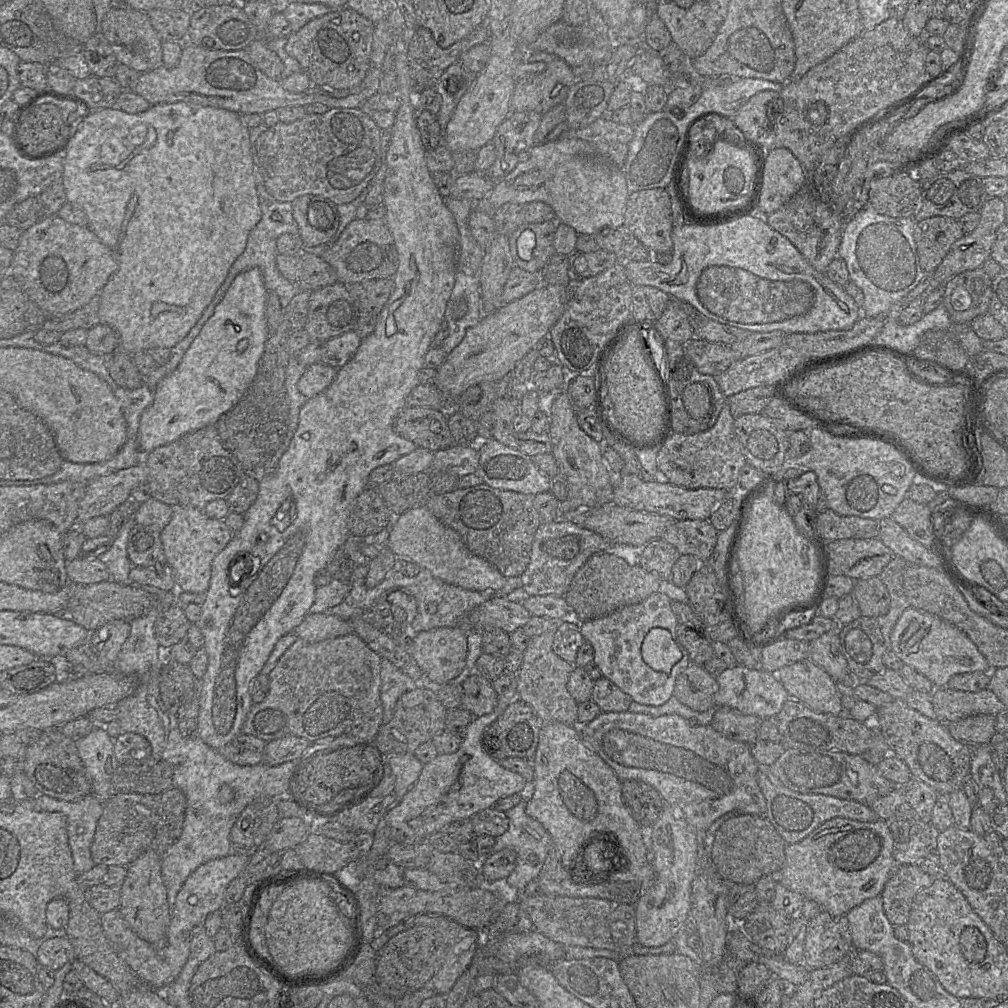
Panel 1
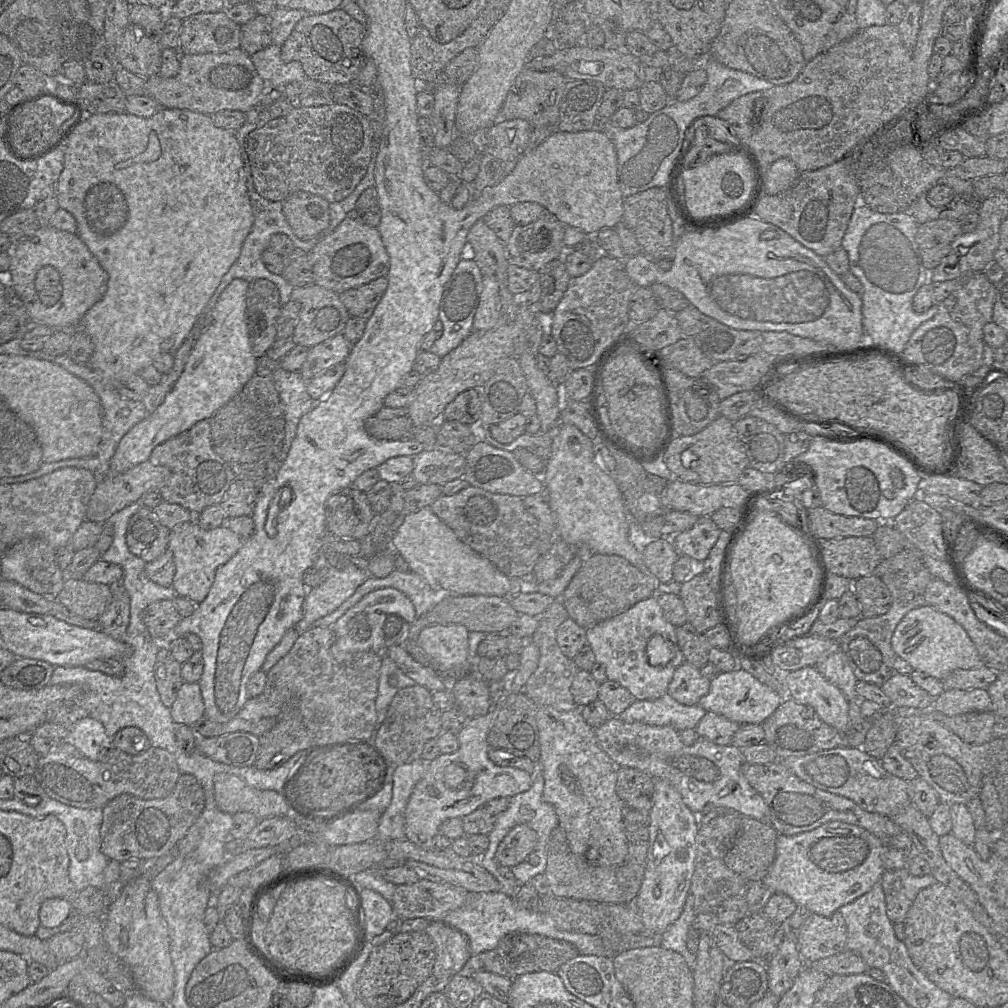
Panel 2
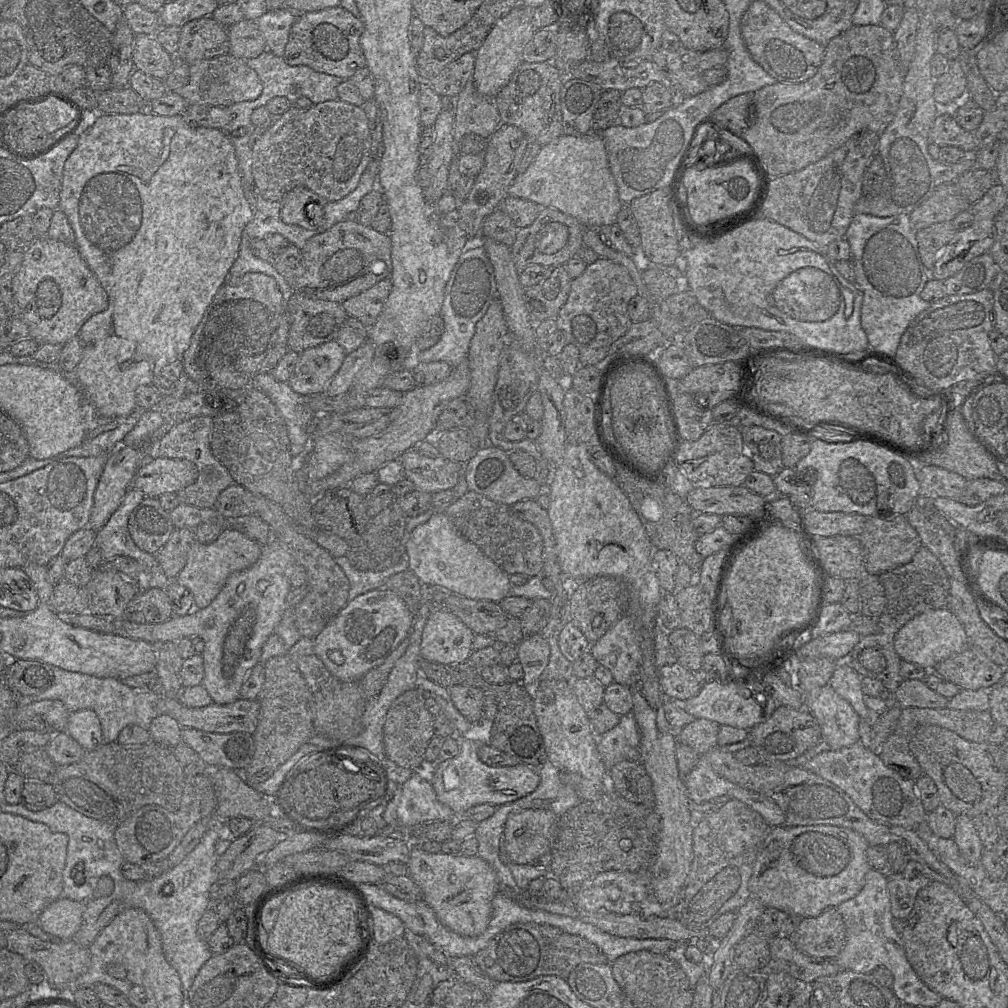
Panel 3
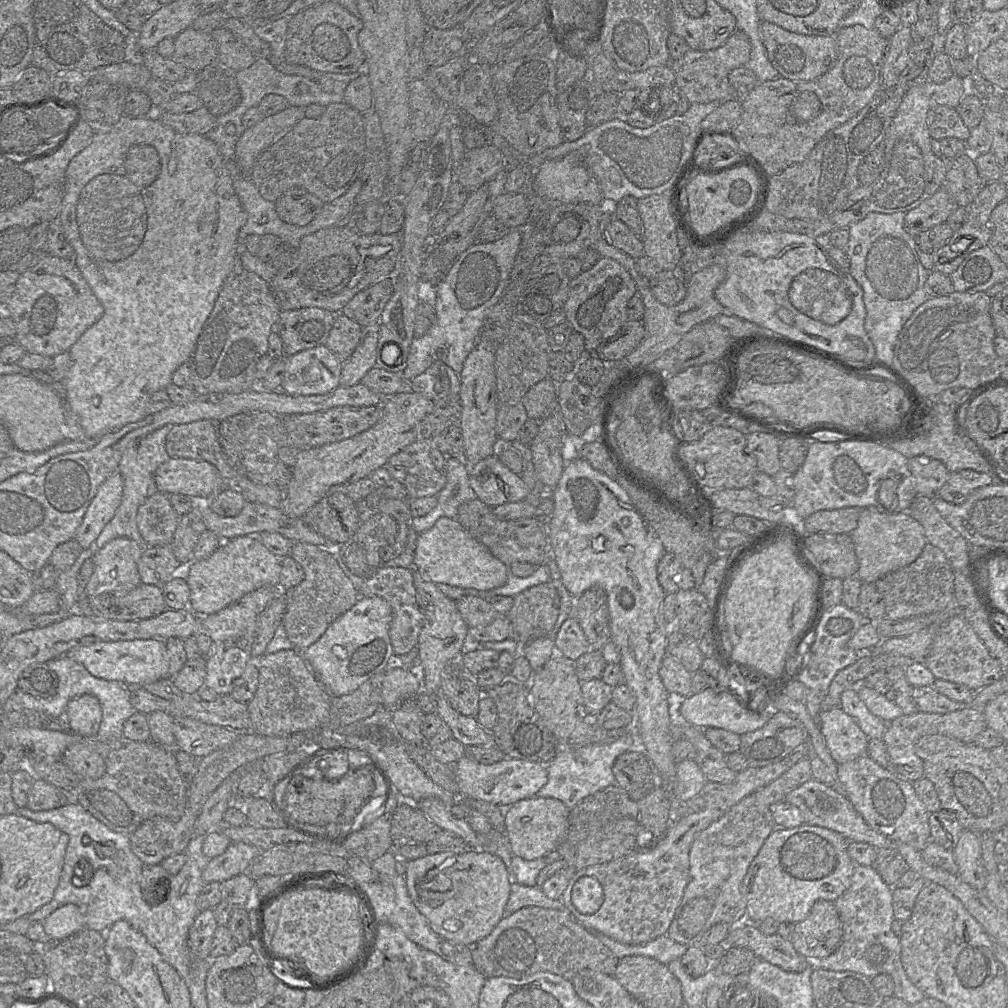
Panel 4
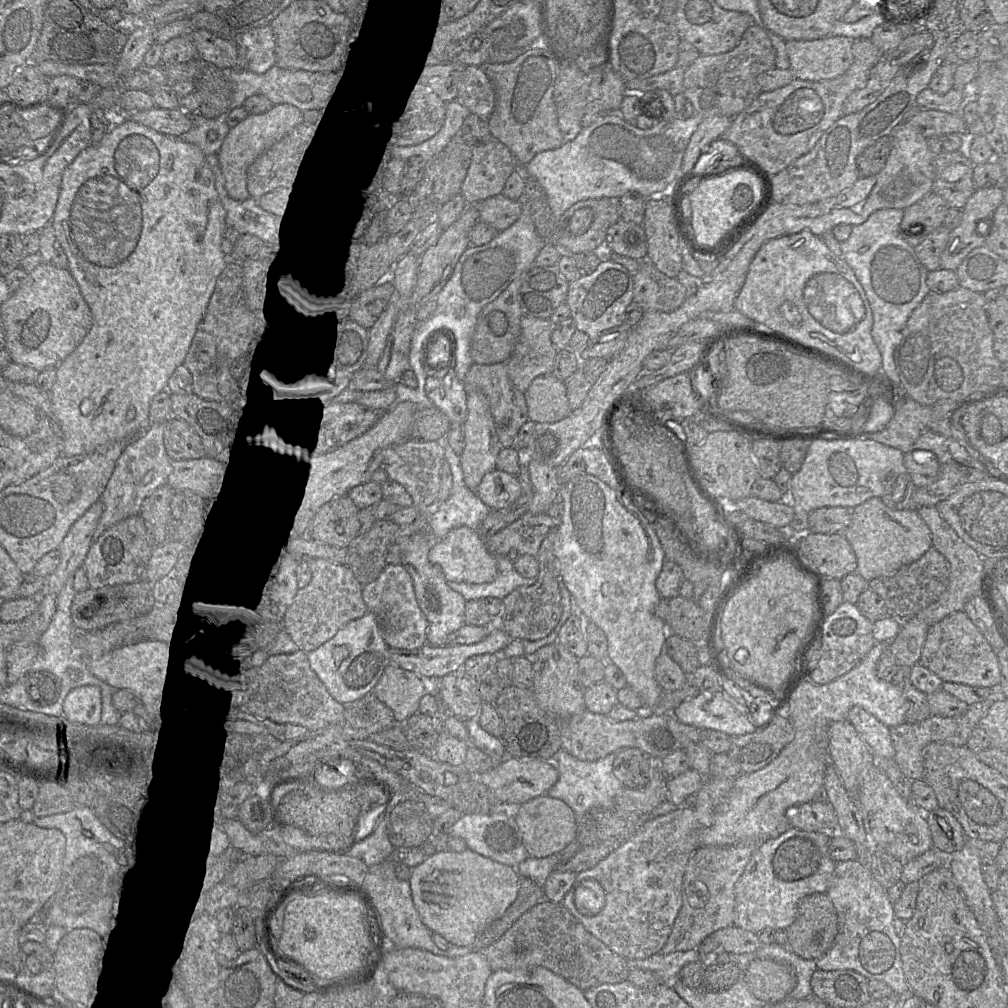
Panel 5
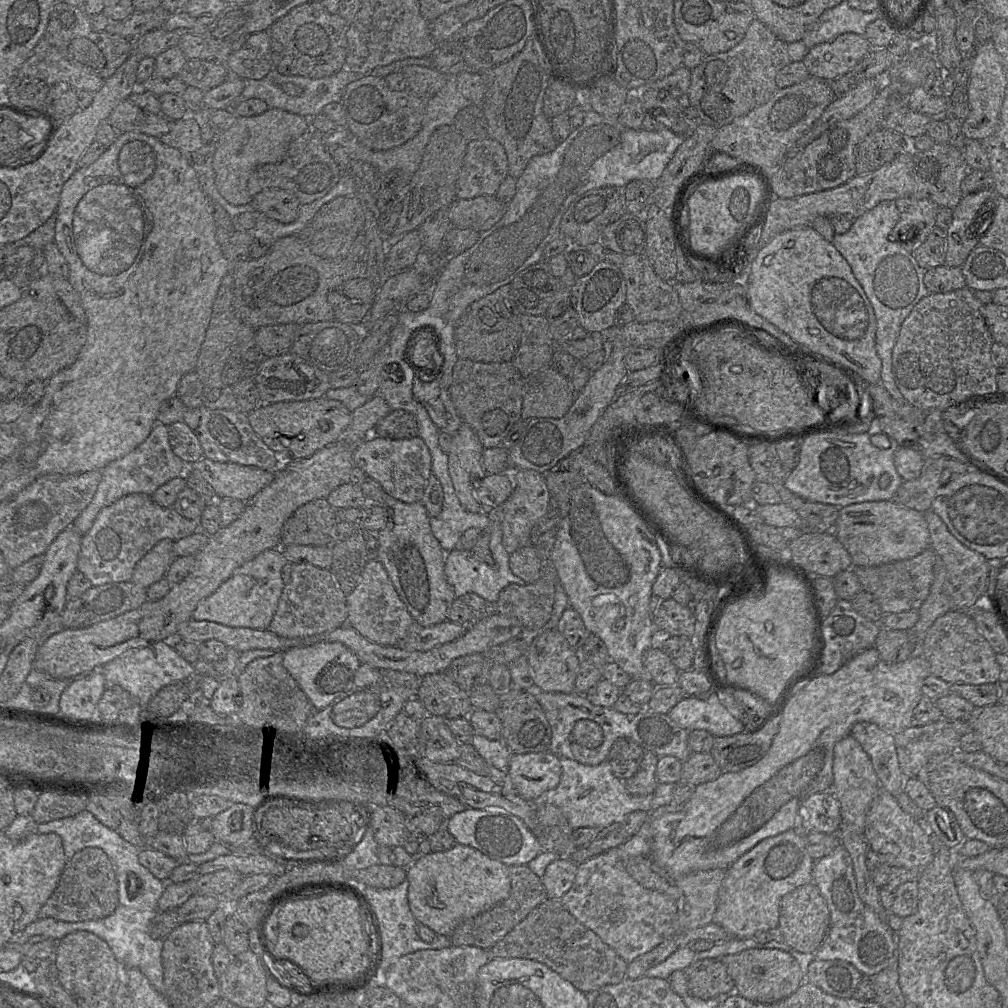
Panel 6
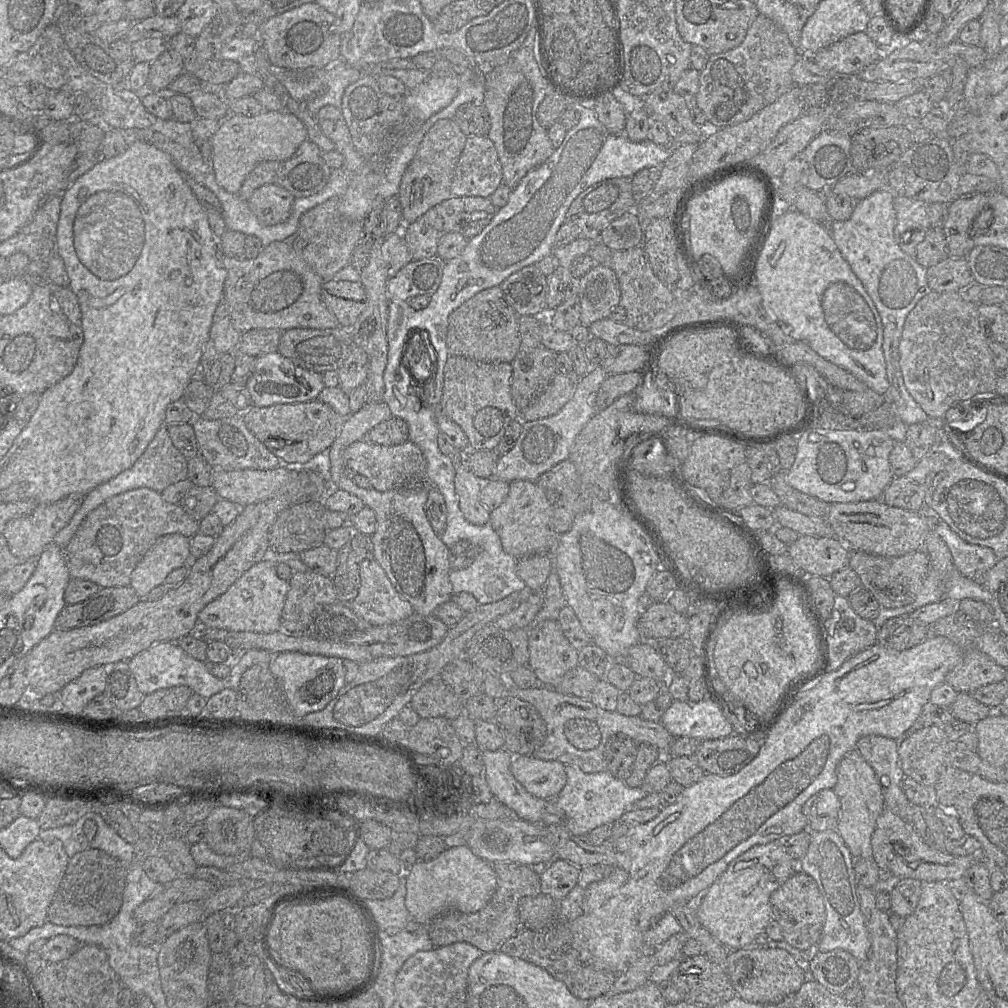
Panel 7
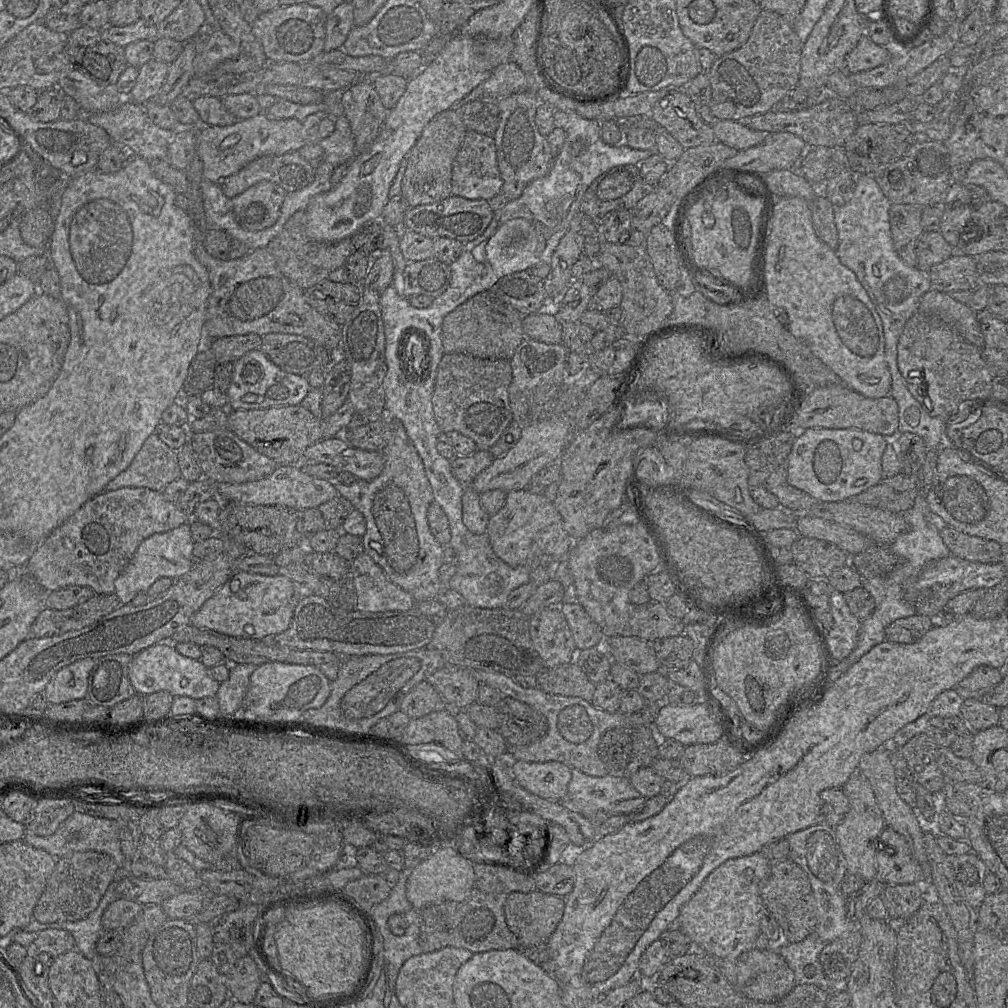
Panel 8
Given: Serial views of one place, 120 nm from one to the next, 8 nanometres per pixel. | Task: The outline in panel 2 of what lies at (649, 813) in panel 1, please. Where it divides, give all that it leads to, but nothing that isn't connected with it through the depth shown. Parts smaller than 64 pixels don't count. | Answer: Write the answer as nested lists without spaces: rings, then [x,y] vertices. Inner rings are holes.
[[[616,767],[616,793],[625,808],[650,813],[653,806],[654,778],[638,769]]]

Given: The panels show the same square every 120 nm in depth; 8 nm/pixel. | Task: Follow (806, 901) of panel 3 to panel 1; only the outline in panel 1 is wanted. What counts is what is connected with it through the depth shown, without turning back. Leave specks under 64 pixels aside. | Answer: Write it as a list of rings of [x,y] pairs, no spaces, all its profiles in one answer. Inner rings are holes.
[[[835,817],[801,841],[786,845],[785,863],[776,882],[818,902],[832,916],[843,916],[866,899],[881,896],[887,881],[901,867],[893,856],[895,844],[885,820],[860,822]]]

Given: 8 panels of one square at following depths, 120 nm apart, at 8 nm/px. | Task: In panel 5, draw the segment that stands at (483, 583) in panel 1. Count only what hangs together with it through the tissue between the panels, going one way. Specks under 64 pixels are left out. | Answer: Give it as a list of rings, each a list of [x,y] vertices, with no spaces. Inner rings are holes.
[[[466,526],[452,529],[443,538],[435,541],[428,552],[428,560],[438,567],[446,581],[483,584],[497,577],[497,561],[488,551],[477,529]]]

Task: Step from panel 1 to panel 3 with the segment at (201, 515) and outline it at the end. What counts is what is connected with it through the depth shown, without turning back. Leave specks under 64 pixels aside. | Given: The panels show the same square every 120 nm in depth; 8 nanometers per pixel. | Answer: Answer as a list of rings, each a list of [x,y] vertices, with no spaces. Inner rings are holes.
[[[226,527],[210,544],[201,544],[196,540],[192,542],[186,564],[174,580],[191,592],[194,609],[203,609],[217,596],[232,573],[252,566],[260,553],[261,546],[247,537],[240,528]]]

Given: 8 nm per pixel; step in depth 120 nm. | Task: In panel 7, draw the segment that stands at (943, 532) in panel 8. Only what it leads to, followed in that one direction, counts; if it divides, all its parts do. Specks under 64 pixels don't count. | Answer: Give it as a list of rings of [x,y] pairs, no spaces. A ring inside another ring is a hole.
[[[940,519],[936,520],[934,531],[949,548],[956,570],[966,578],[978,580],[998,562],[992,549],[967,543]]]

